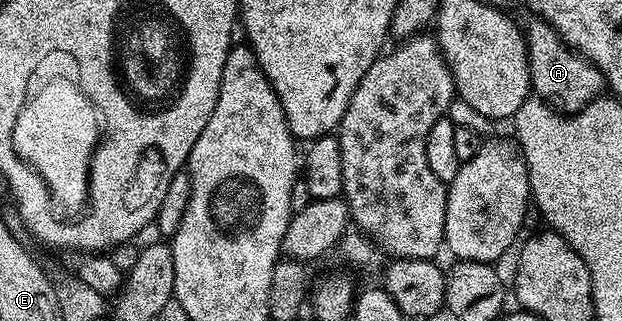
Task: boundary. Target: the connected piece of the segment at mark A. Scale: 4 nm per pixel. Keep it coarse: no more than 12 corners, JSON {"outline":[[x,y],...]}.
{"outline":[[524,23],[532,93],[566,116],[602,97],[599,68],[551,24]]}

